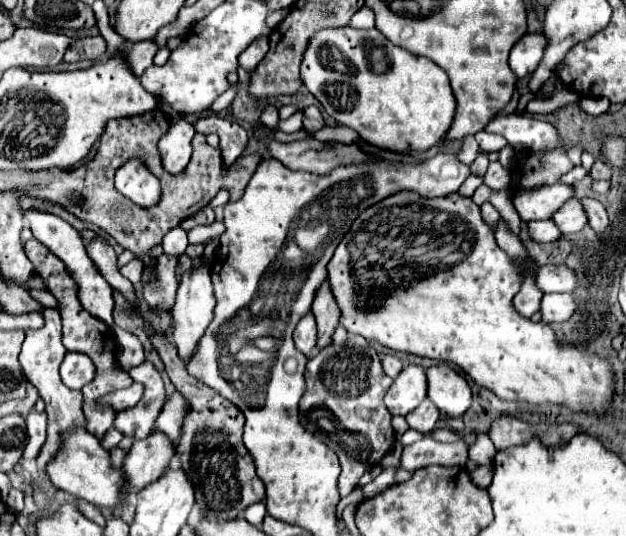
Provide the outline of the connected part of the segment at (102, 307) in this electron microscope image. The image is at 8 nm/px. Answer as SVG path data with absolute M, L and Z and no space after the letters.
M26 210L24 212L26 220L30 222L30 230L34 234L36 240L40 240L46 248L50 248L50 252L54 252L64 264L66 268L70 270L70 274L74 276L74 280L78 282L78 298L82 302L82 306L92 314L96 316L98 320L106 322L110 328L112 328L112 308L114 308L114 300L112 300L112 288L110 284L102 278L102 274L98 274L98 268L90 262L88 254L86 254L86 246L80 238L80 234L66 222L62 220L60 216L56 214L50 214L50 212L42 212L42 210Z

